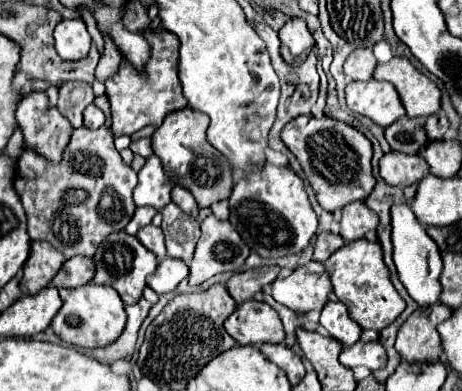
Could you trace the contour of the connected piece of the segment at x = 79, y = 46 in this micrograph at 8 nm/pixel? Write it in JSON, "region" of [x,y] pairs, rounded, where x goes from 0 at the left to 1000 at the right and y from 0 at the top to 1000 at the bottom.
{"region":[[[175,46],[132,51],[119,72],[119,128],[136,153],[175,153],[193,138],[197,92]]]}

